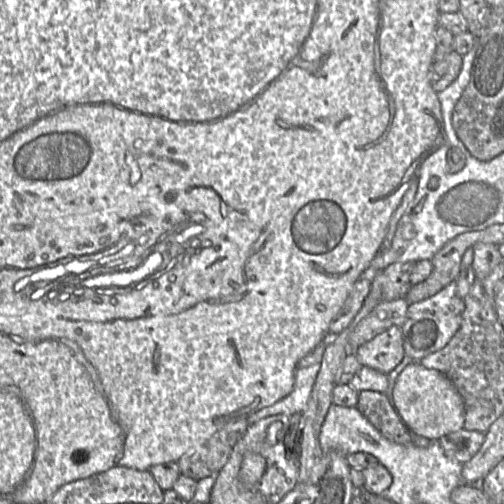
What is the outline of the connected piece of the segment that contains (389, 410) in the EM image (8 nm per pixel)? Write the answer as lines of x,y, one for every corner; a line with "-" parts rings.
358,392
356,408
388,440
401,445
412,445
409,429
385,393

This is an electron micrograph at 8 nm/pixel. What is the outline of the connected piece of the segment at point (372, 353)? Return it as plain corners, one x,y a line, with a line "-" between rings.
391,326
359,346
354,353
363,366
387,375
405,356
401,327

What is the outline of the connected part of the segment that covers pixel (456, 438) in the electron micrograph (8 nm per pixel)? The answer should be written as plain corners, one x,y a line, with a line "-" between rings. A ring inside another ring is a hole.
462,428
439,438
436,442
449,456
465,464
479,451
484,439
485,433

